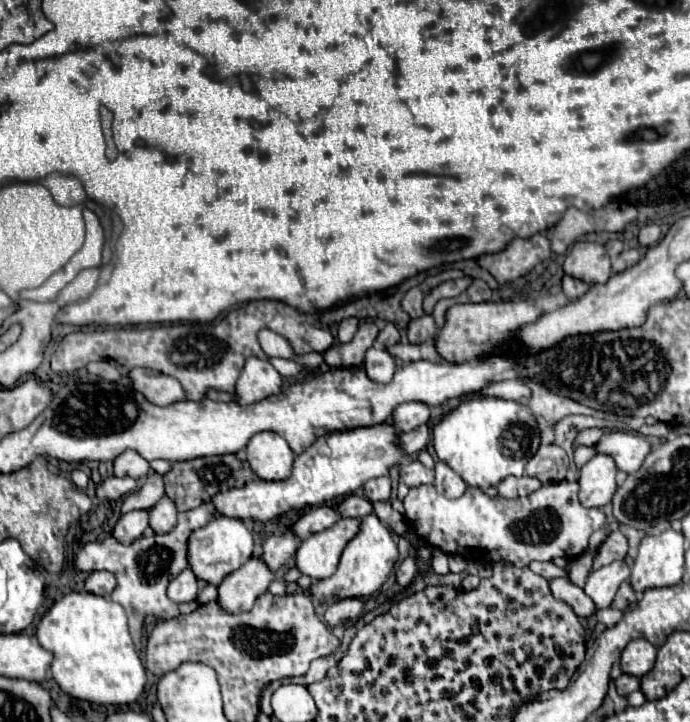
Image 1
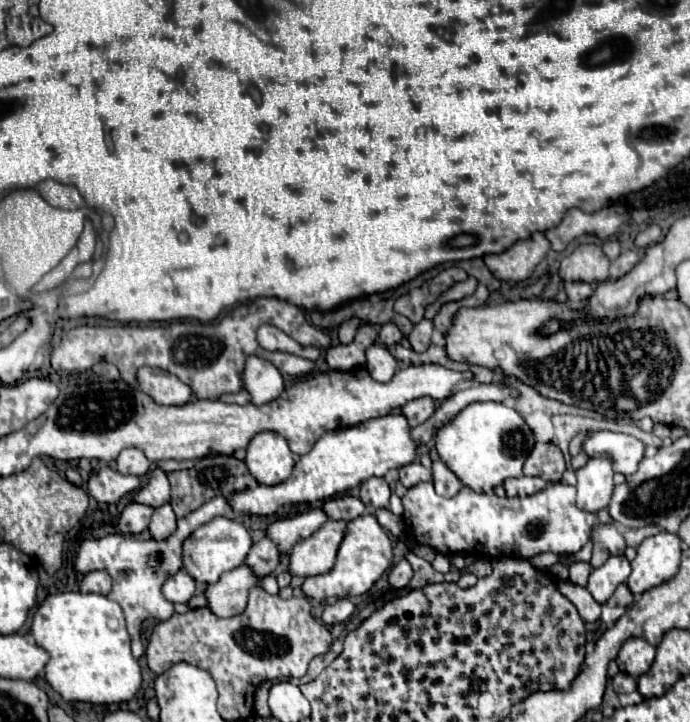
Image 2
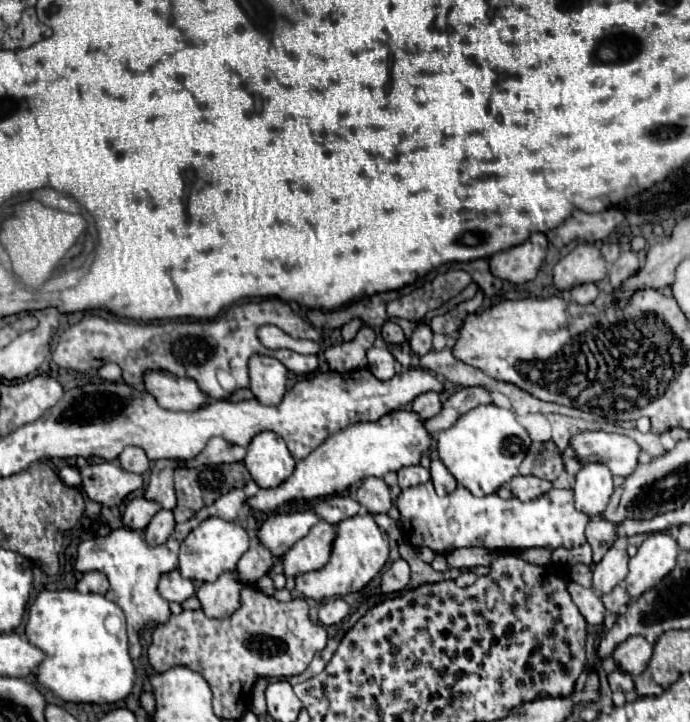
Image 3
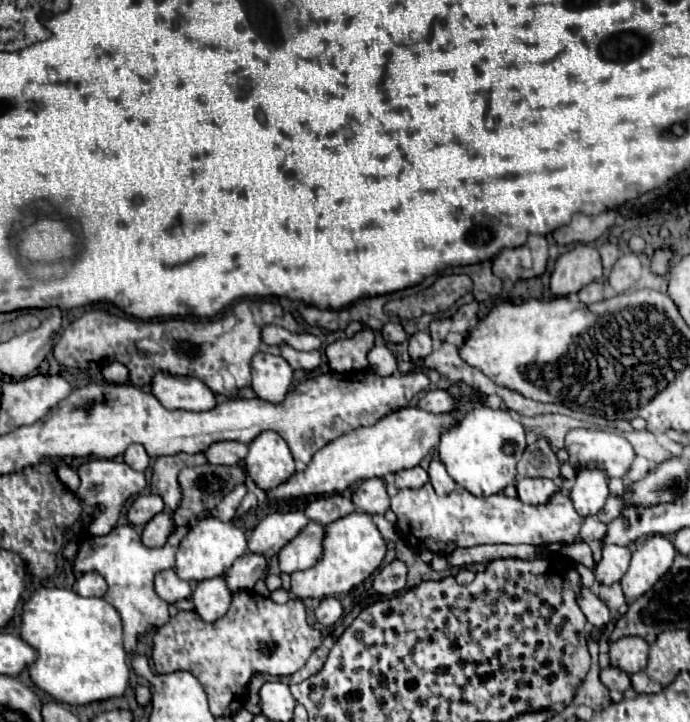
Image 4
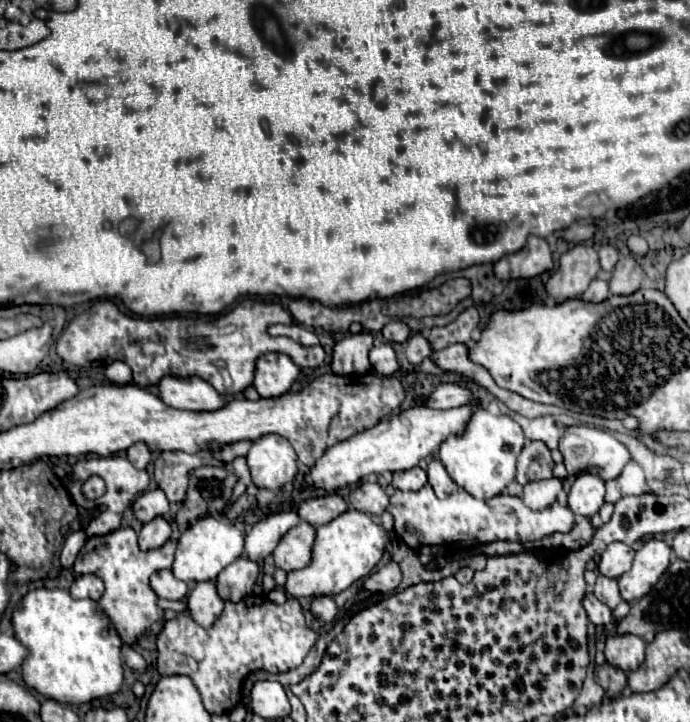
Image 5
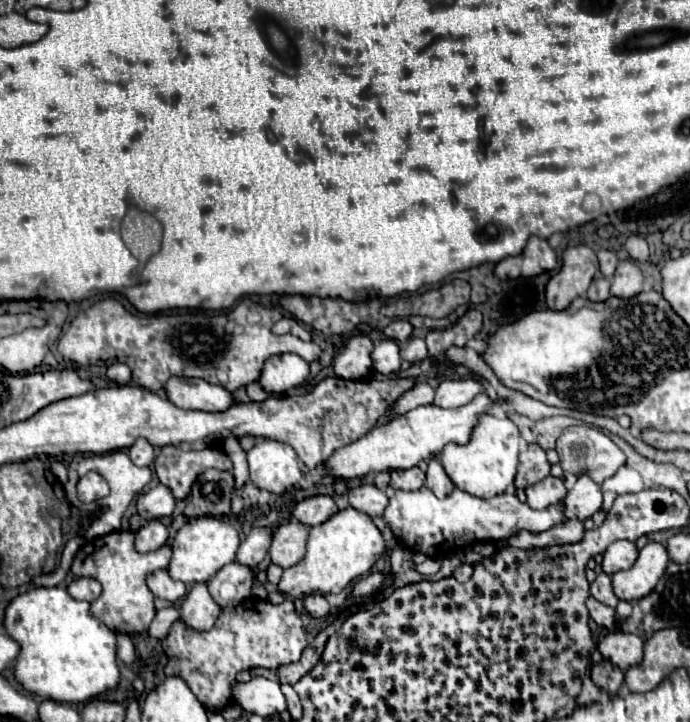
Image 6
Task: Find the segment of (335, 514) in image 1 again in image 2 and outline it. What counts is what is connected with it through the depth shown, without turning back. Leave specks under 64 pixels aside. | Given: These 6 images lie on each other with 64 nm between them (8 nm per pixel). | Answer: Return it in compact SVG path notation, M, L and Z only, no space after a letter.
M314 508L294 518L272 522L266 532L272 540L276 540L276 544L280 544L280 548L284 548L284 552L288 552L300 540L312 536L326 520L328 520L328 514L322 508Z

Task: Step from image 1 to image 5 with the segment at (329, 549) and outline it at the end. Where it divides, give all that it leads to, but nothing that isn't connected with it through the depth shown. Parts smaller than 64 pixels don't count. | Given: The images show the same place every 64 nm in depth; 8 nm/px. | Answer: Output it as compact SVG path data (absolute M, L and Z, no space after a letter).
M300 522L274 550L274 562L276 568L282 568L284 572L302 570L312 560L312 546L316 538L316 528L308 522Z

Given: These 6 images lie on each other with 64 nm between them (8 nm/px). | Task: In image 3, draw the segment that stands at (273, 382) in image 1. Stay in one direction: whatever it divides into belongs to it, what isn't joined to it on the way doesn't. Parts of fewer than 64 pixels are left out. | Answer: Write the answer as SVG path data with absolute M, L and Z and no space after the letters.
M252 356L248 362L250 390L260 404L280 404L286 392L286 368L268 356Z

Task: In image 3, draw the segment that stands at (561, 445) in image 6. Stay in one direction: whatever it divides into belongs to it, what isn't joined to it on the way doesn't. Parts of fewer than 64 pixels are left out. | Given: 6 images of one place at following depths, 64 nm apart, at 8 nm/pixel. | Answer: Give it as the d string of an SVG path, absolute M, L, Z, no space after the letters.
M580 432L570 440L570 446L576 450L576 458L580 462L608 464L608 468L616 476L630 476L636 470L638 456L640 456L640 446L632 438L624 434L614 434L614 432Z

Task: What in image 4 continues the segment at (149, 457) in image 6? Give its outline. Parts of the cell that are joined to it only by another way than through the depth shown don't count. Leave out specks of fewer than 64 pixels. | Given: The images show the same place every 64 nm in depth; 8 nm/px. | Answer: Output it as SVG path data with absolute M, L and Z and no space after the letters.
M130 444L130 446L126 448L126 452L124 452L122 458L124 458L124 462L126 462L130 468L134 468L134 470L138 470L138 472L144 472L144 470L148 468L148 464L150 464L150 458L148 458L144 446L140 446L140 444Z

